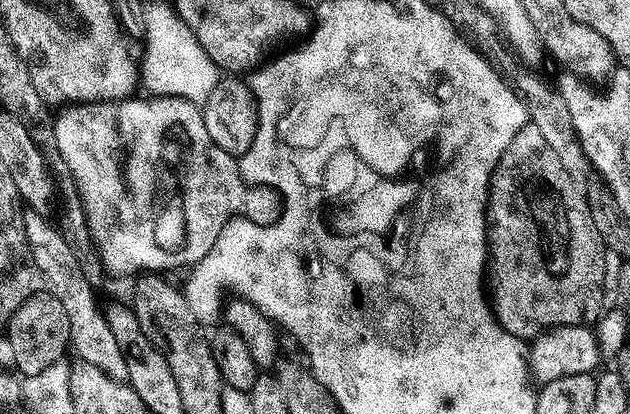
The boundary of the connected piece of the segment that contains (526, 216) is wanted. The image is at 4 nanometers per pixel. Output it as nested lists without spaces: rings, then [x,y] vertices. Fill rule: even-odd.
[[[526,122],[524,129],[520,129],[520,133],[512,137],[512,141],[508,141],[508,149],[504,149],[490,178],[490,198],[486,201],[486,250],[488,252],[488,298],[492,304],[494,316],[498,318],[498,324],[504,329],[513,331],[522,337],[527,337],[526,335],[534,337],[555,327],[590,325],[602,315],[604,311],[602,282],[606,279],[608,248],[602,242],[600,233],[592,221],[592,213],[588,209],[586,196],[583,195],[582,189],[576,185],[576,181],[572,181],[572,177],[568,177],[564,165],[560,165],[556,152],[549,147],[546,138],[540,134],[540,129],[536,129],[536,125],[529,122]]]

